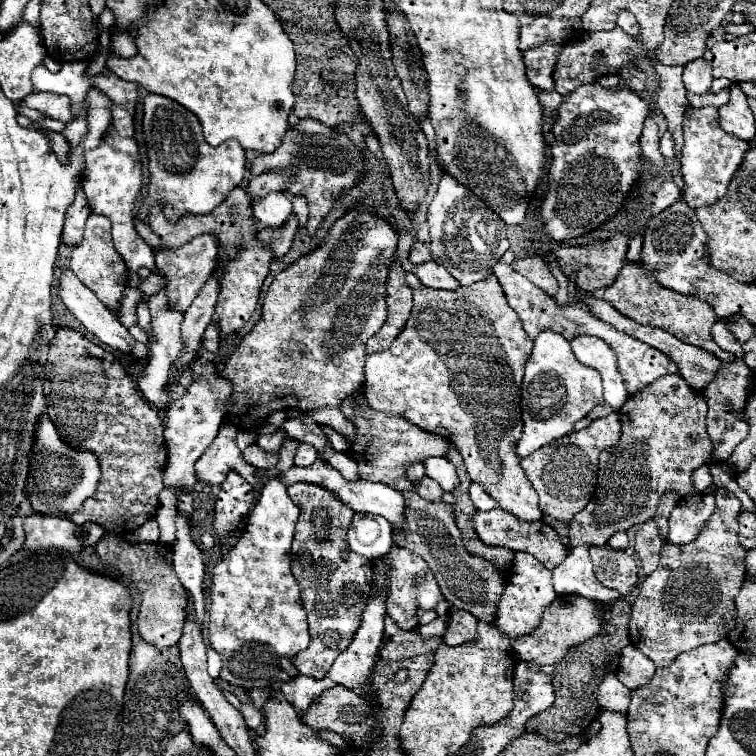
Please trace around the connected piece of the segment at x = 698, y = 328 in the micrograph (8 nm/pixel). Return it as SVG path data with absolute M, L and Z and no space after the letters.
M624 262L622 272L618 274L618 280L610 288L604 288L602 298L606 298L618 312L632 318L638 324L646 324L652 328L666 330L686 344L692 344L692 346L698 346L698 348L712 352L722 362L734 362L734 355L724 352L720 346L716 346L716 342L712 340L712 334L710 334L710 328L714 322L726 322L728 324L728 318L718 318L716 312L712 310L712 306L698 300L698 298L682 296L678 292L670 292L668 288L662 288L654 280L654 276L646 274L646 270L640 266L642 266L640 262L638 264L626 264Z

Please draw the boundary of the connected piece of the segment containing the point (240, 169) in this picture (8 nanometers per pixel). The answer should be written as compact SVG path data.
M148 94L144 98L144 134L150 158L150 186L148 198L138 212L142 222L146 222L150 202L164 204L164 214L172 222L184 214L212 212L244 178L244 148L236 140L226 140L218 148L210 146L202 136L196 114L166 96Z

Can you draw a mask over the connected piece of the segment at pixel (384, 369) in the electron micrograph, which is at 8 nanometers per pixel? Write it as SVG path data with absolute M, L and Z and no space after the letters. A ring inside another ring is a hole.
M406 272L406 284L414 294L414 306L404 330L388 350L366 358L364 394L370 408L386 412L388 416L402 416L426 432L446 436L462 452L470 480L478 482L500 508L514 512L524 522L542 520L538 494L528 482L520 466L520 456L516 454L516 444L522 434L520 384L532 340L524 332L518 314L508 306L500 282L496 276L486 276L480 282L456 290L434 290L426 288L414 272Z

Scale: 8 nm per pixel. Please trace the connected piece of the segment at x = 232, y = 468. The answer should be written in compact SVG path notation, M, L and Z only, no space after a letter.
M222 424L218 436L214 438L214 442L206 448L204 456L198 460L196 464L196 476L200 482L206 484L222 484L228 476L228 472L236 472L240 474L248 484L252 484L256 490L262 490L264 484L272 478L272 476L262 476L258 478L258 468L252 468L242 452L236 446L236 434L238 428L234 424Z

